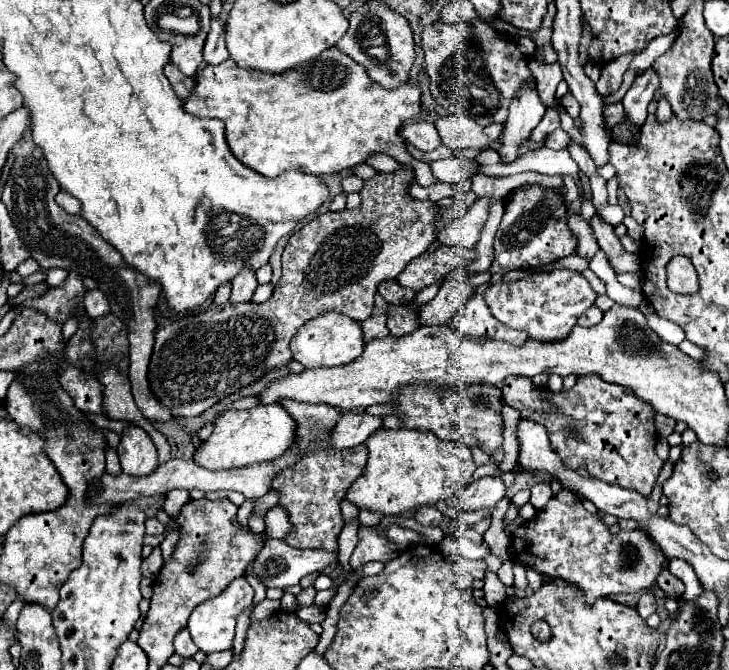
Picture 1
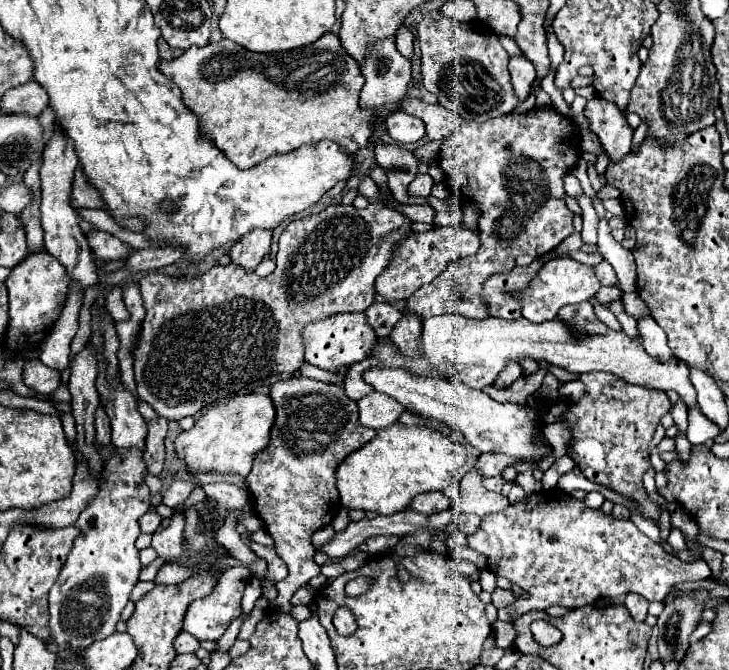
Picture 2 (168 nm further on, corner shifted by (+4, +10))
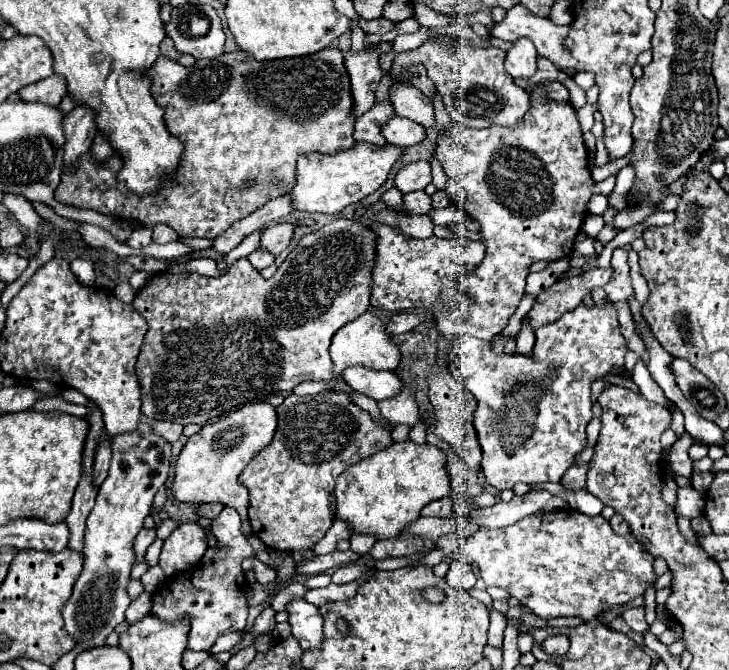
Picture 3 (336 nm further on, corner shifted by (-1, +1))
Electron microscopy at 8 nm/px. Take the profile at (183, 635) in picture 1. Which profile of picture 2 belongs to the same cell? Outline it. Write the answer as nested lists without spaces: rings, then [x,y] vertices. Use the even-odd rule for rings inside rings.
[[[181,631],[179,637],[175,639],[175,649],[177,653],[195,653],[199,649],[199,641],[187,631]]]

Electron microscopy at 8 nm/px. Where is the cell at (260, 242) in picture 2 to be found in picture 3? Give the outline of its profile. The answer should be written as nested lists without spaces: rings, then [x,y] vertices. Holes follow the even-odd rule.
[[[286,222],[266,228],[266,230],[262,232],[258,250],[264,250],[264,252],[270,252],[270,254],[278,256],[278,254],[290,244],[292,232],[294,232],[294,226],[292,226],[292,224],[286,224]]]

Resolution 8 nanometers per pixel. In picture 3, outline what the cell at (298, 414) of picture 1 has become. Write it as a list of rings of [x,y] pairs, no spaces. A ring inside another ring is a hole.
[[[320,392],[312,396],[290,394],[276,408],[276,412],[278,430],[274,434],[274,440],[250,460],[240,480],[244,486],[248,486],[250,492],[248,518],[254,534],[272,550],[298,552],[312,548],[332,526],[334,508],[330,504],[330,496],[334,494],[336,476],[368,454],[376,454],[390,446],[392,436],[388,428],[382,428],[378,422],[372,420],[370,412],[356,406],[346,392]]]

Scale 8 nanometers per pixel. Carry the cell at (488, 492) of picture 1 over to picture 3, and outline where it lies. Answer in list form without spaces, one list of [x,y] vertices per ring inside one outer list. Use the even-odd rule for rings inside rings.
[[[608,298],[606,304],[606,308],[578,306],[576,310],[564,314],[564,318],[536,330],[536,346],[532,356],[494,356],[490,342],[468,338],[466,334],[456,338],[448,368],[478,400],[474,426],[482,446],[482,472],[486,482],[500,492],[512,488],[516,482],[560,482],[564,472],[574,464],[576,454],[584,450],[586,424],[592,418],[590,384],[608,372],[616,374],[616,370],[624,366],[624,354],[628,350],[626,340],[620,334],[614,304]]]

